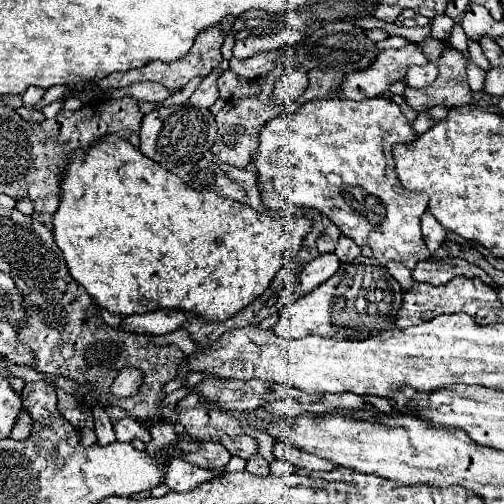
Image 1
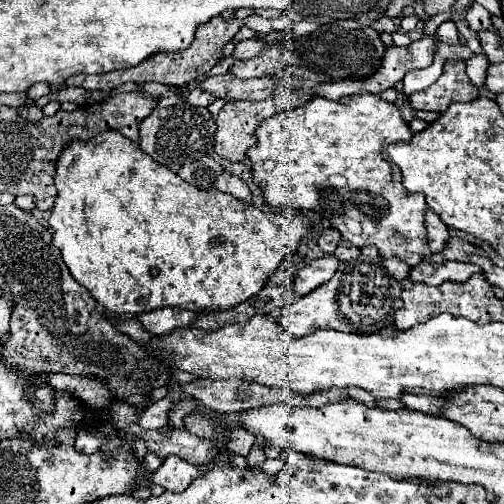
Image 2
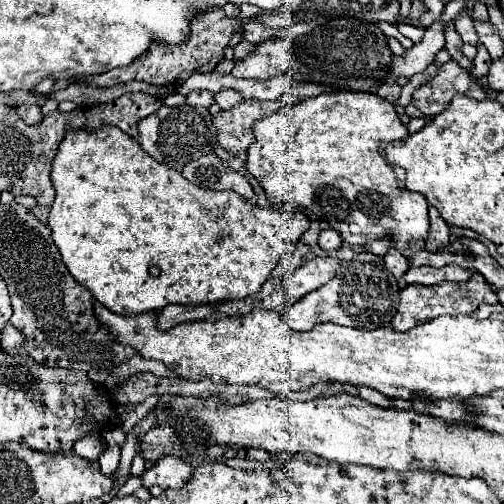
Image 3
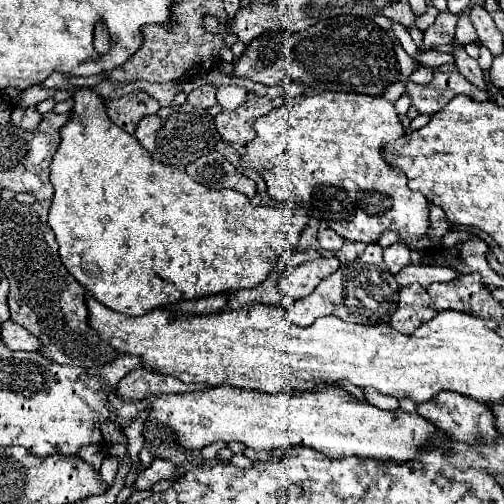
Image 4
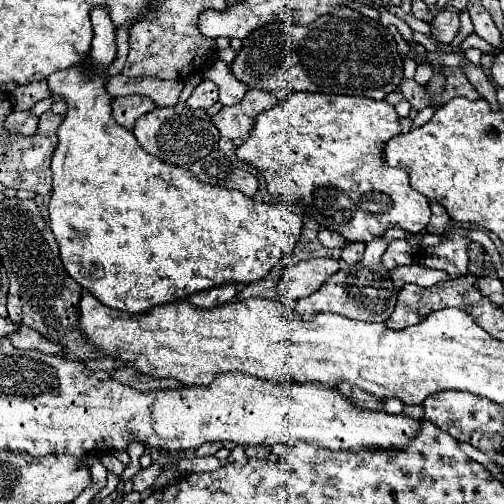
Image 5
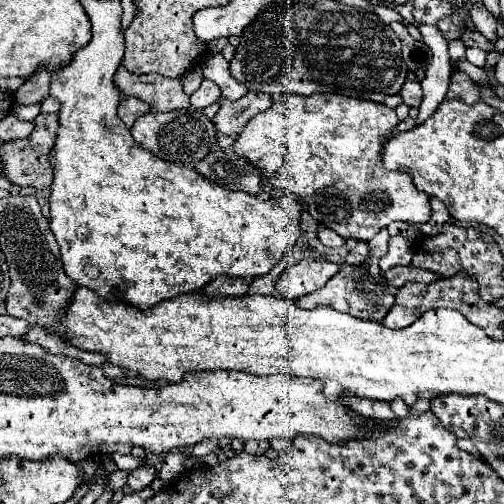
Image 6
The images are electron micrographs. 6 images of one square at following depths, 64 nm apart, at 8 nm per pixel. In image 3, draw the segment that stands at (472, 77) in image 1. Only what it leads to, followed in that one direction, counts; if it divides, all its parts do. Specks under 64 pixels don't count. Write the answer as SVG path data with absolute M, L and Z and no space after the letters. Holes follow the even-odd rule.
M478 44L478 54L474 58L474 70L472 70L472 74L476 78L486 76L488 74L488 68L490 68L490 62L492 62L492 58L488 56L488 50L482 44Z

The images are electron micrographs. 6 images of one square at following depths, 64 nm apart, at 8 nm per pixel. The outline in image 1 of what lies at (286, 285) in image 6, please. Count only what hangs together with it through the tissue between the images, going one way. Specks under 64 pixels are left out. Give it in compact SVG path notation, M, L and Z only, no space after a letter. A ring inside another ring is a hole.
M320 254L312 262L308 262L304 266L304 270L300 272L300 288L302 288L302 292L308 294L316 286L326 282L330 276L336 274L338 266L340 266L340 260L336 258L336 254Z

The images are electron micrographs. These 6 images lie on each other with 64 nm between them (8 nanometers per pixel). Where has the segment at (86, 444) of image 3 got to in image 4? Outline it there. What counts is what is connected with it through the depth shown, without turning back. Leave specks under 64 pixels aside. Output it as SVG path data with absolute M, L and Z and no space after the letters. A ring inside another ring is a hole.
M92 446L92 448L82 448L78 456L80 456L82 460L86 460L94 470L100 472L102 460L106 458L106 448L96 448L96 446Z

